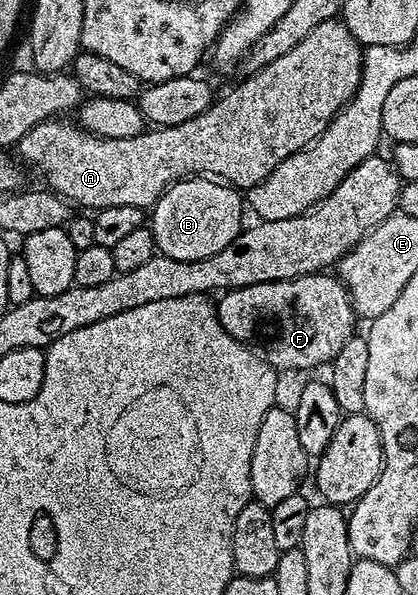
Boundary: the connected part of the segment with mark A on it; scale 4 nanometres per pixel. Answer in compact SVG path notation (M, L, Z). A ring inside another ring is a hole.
M341 19L325 20L320 22L320 26L316 26L316 30L312 30L312 34L308 34L308 38L304 38L304 42L299 42L293 50L288 50L288 54L276 58L276 62L272 62L272 66L264 66L264 70L247 75L243 84L236 85L231 92L226 92L223 96L221 93L210 105L210 108L204 110L204 114L196 114L196 118L188 118L188 122L180 122L176 126L168 126L167 128L155 127L153 130L142 132L136 138L100 138L96 134L83 130L73 119L51 118L32 126L32 130L28 130L28 134L24 134L24 138L18 140L16 152L21 163L27 169L35 168L46 179L45 187L49 191L58 196L63 196L71 205L77 206L79 204L82 207L79 209L82 210L97 210L108 206L136 206L146 210L157 202L177 180L185 180L191 176L203 175L207 178L221 178L225 183L239 190L249 190L252 186L264 182L268 178L268 174L272 174L272 170L276 170L276 166L280 166L280 162L284 162L284 158L296 154L302 148L309 148L320 134L324 134L324 130L339 110L345 104L349 104L360 86L363 51L363 45L359 44L358 39L350 33L348 26L342 23Z

